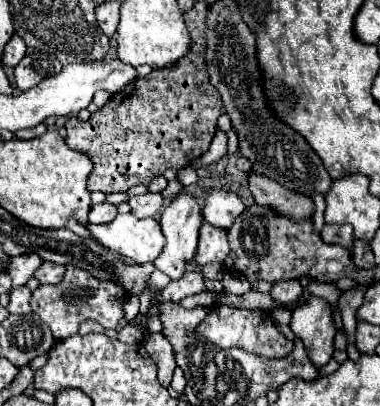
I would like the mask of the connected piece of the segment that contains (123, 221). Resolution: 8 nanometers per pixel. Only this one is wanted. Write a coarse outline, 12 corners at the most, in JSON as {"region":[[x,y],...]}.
{"region":[[117,215],[85,227],[99,245],[135,263],[165,247],[157,219]]}

